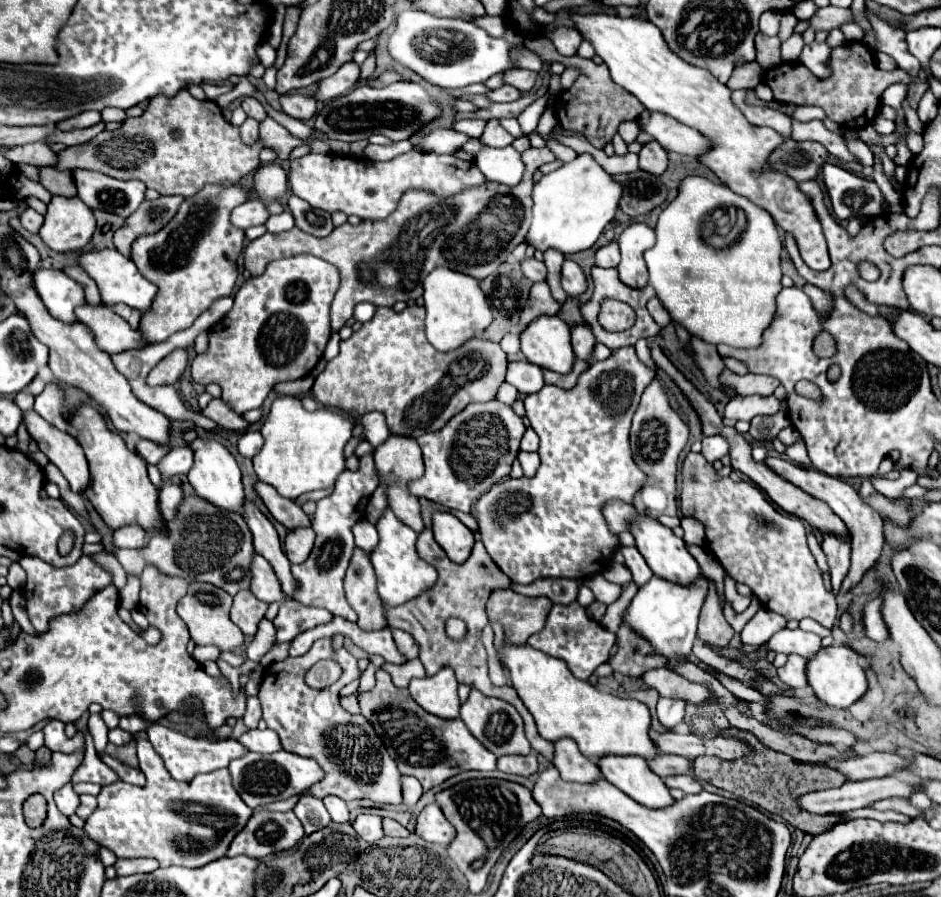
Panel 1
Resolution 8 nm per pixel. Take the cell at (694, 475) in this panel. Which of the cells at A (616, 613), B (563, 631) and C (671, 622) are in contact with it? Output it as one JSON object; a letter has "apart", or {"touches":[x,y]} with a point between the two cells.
{"A":"apart","B":"apart","C":"apart"}

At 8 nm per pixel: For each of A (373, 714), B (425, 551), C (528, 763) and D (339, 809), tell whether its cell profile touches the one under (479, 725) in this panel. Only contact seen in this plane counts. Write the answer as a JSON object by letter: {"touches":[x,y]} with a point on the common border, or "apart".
{"A":{"touches":[477,739]},"B":{"touches":[514,708]},"C":{"touches":[516,754]},"D":"apart"}

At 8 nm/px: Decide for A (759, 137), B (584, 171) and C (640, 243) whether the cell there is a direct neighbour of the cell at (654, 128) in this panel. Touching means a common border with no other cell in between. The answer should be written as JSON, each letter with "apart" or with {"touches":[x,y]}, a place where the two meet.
{"A":{"touches":[688,126]},"B":"apart","C":"apart"}

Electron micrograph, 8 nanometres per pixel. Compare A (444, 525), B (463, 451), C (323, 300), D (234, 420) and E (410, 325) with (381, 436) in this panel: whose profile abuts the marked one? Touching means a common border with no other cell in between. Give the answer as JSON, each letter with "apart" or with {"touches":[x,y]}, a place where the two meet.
{"A":"apart","B":"apart","C":"apart","D":"apart","E":{"touches":[383,417]}}

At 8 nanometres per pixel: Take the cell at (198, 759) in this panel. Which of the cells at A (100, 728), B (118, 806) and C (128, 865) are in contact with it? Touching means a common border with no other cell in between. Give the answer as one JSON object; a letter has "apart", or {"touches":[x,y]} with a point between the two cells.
{"A":"apart","B":{"touches":[170,774]},"C":"apart"}

